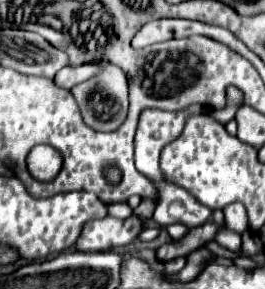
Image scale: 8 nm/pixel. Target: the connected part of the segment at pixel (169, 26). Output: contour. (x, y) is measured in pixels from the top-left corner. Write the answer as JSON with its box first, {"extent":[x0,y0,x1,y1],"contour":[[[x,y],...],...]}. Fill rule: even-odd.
{"extent":[131,19,239,51],"contour":[[[185,19],[149,21],[133,37],[131,45],[135,49],[143,49],[143,47],[159,43],[159,41],[169,41],[169,39],[179,39],[179,37],[189,37],[189,35],[205,35],[205,37],[217,39],[217,41],[233,47],[235,51],[239,51],[239,47],[235,45],[237,39],[235,39],[235,35],[229,29],[223,29],[223,27],[211,25],[211,23],[201,23],[201,21],[185,21]]]}

